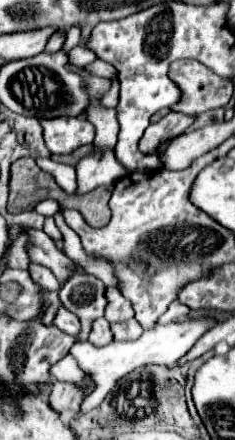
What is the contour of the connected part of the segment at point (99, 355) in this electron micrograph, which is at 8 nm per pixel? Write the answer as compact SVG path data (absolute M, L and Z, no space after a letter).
M197 317L197 319L187 319L187 321L171 321L167 325L157 325L149 331L145 331L139 339L135 341L111 341L109 345L105 347L95 347L91 345L89 341L87 343L81 343L81 341L75 341L75 345L71 347L71 355L77 359L79 367L89 373L97 387L95 391L83 401L81 405L81 411L79 413L87 413L91 409L95 409L103 399L105 395L115 387L115 383L125 377L127 373L135 371L137 367L145 367L145 365L173 365L177 363L183 355L189 353L189 349L193 347L193 343L197 343L197 339L209 331L209 327L215 323L213 317Z

